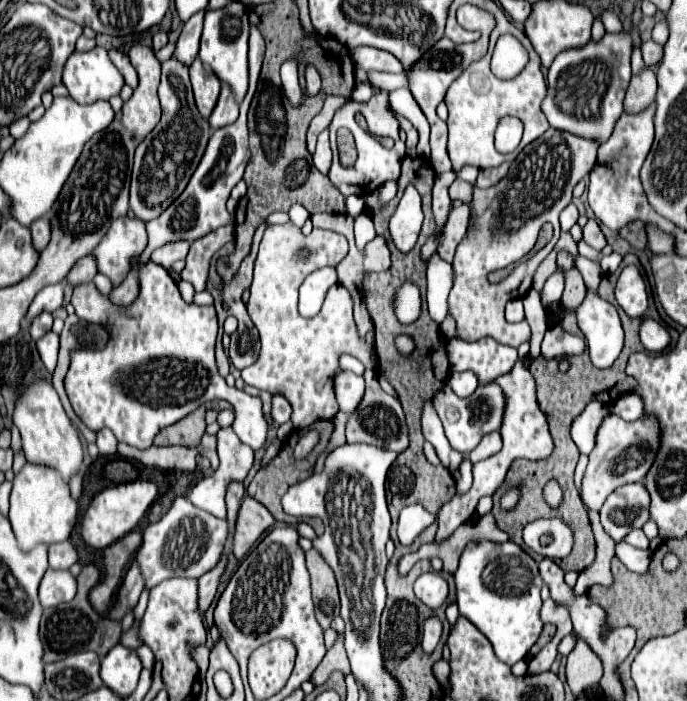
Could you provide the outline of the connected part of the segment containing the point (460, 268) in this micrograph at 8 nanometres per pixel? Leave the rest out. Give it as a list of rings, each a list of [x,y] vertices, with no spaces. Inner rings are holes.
[[[548,129],[542,137],[520,151],[520,155],[510,163],[508,175],[492,189],[474,187],[470,209],[476,217],[476,225],[466,231],[464,239],[456,247],[452,261],[454,285],[448,295],[448,313],[456,321],[458,339],[478,341],[482,337],[492,337],[510,347],[518,347],[530,339],[530,327],[526,321],[508,323],[504,319],[504,305],[512,297],[524,297],[532,287],[532,277],[538,265],[554,249],[560,237],[558,215],[572,201],[574,185],[596,165],[596,149],[596,141],[582,139],[566,131]],[[544,223],[554,225],[554,237],[550,243],[526,263],[520,263],[520,267],[516,267],[504,281],[490,285],[488,273],[504,269],[510,263],[518,263],[524,255],[528,255]]]

